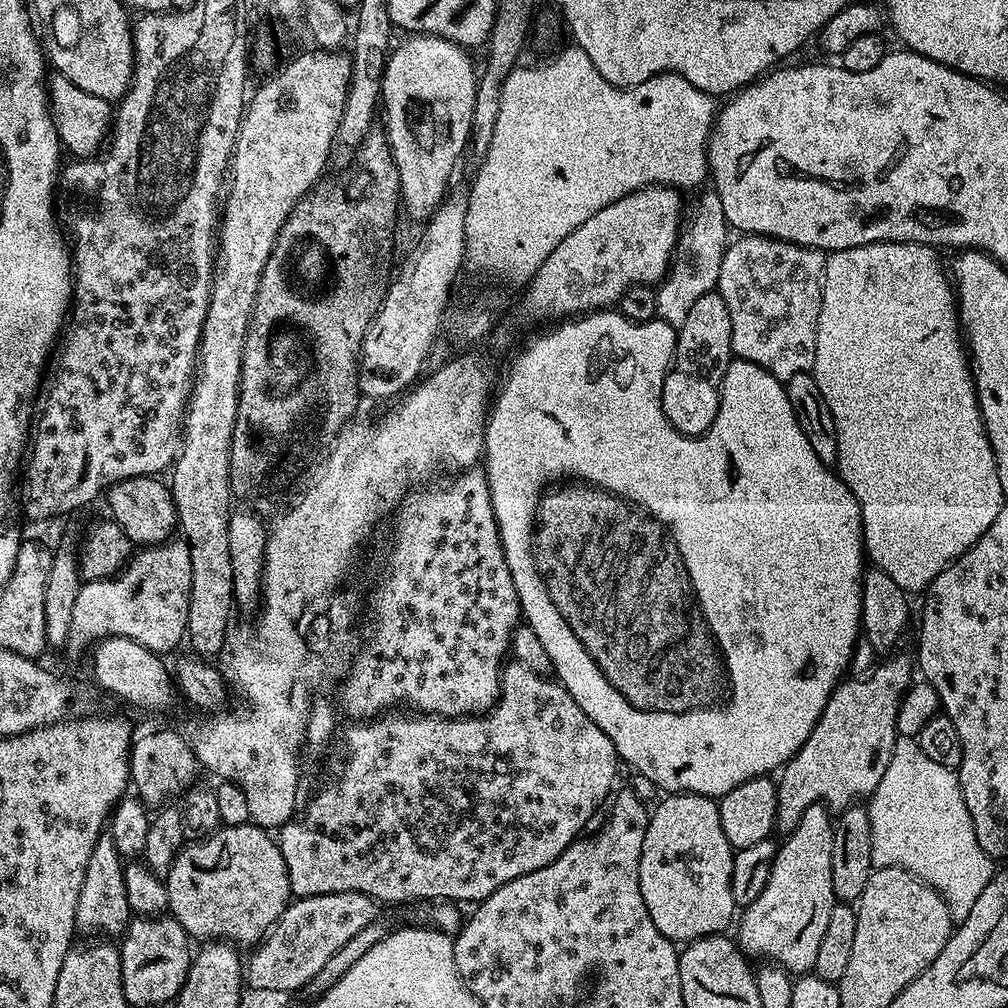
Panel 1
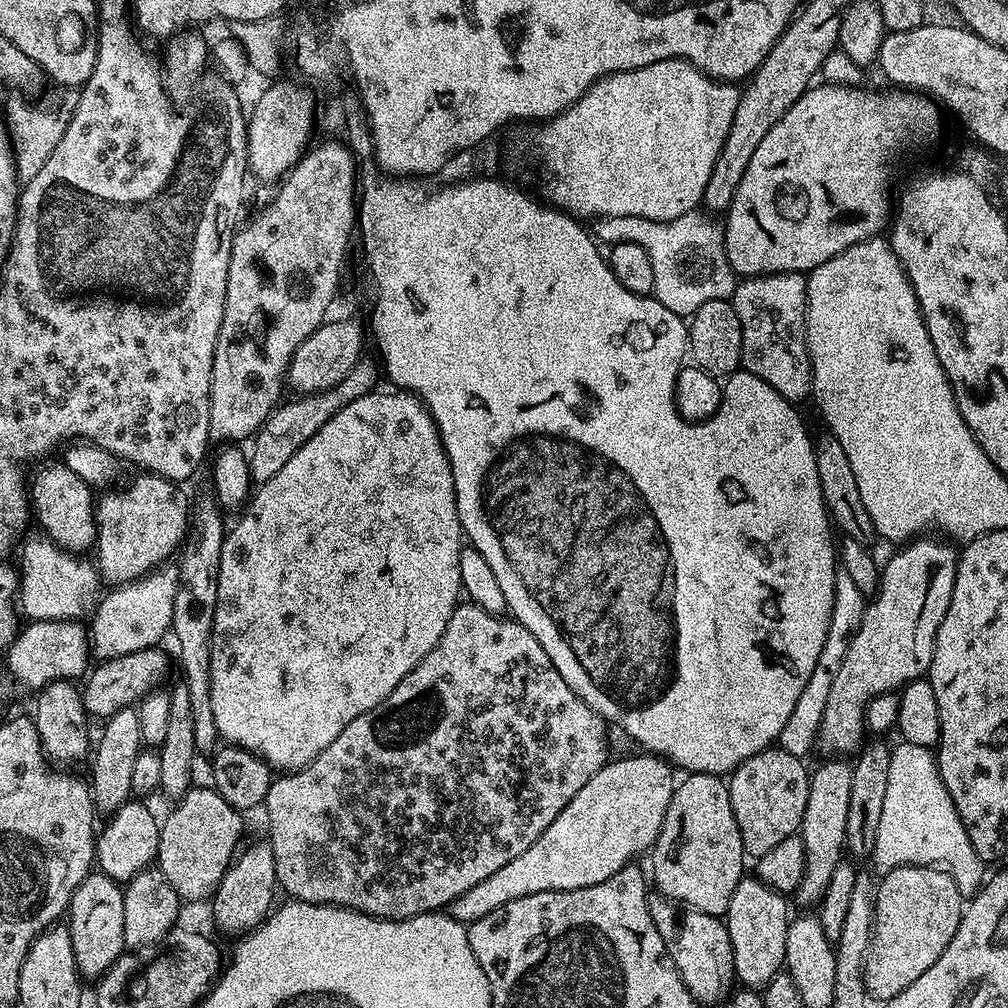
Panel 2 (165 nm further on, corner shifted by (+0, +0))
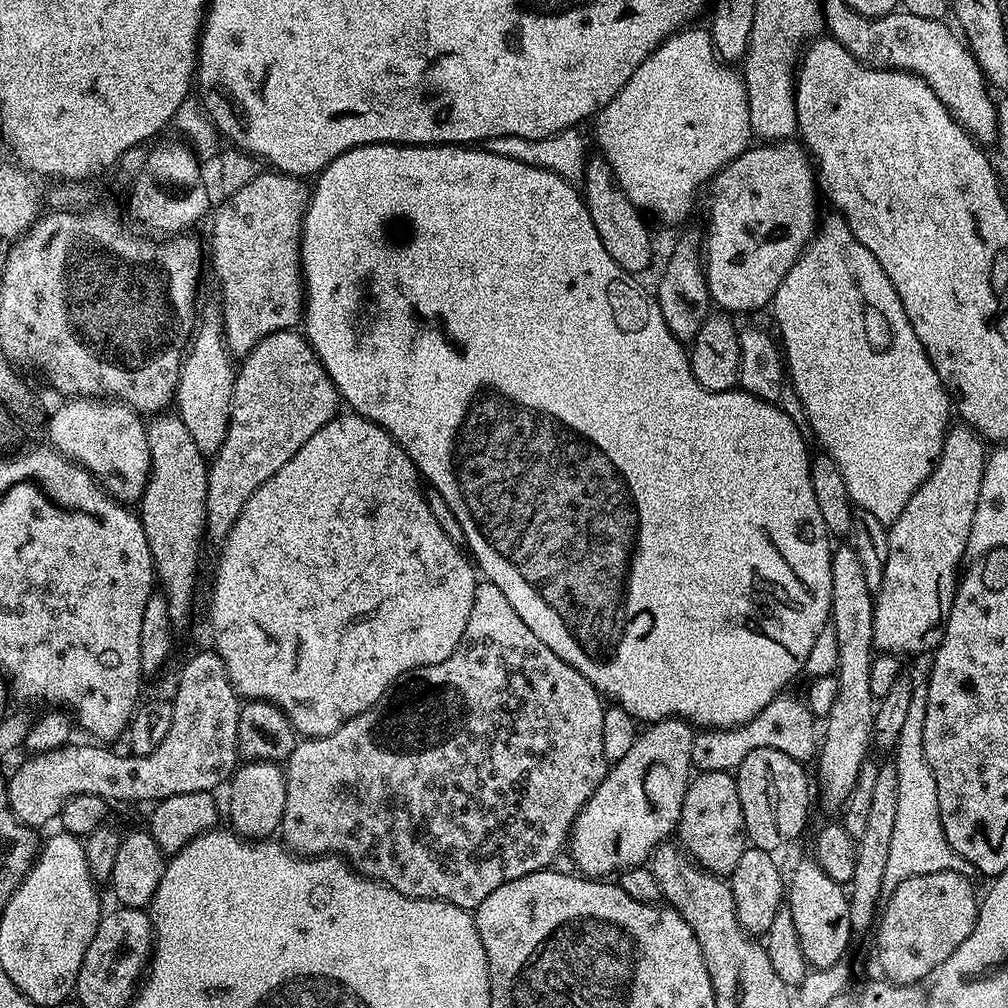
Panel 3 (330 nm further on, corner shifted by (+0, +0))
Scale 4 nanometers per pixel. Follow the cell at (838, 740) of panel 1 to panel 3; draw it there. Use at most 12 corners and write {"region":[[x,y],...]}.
{"region":[[949,427],[887,529],[872,647],[940,645],[986,459]]}

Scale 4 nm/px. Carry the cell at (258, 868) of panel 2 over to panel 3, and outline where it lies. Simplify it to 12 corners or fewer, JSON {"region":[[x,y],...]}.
{"region":[[249,760],[227,788],[231,831],[268,840],[286,810],[283,767]]}

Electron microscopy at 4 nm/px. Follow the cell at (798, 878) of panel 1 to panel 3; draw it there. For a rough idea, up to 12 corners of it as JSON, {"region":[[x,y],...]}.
{"region":[[852,546],[832,553],[837,636],[814,780],[844,807],[869,759],[872,606]]}

